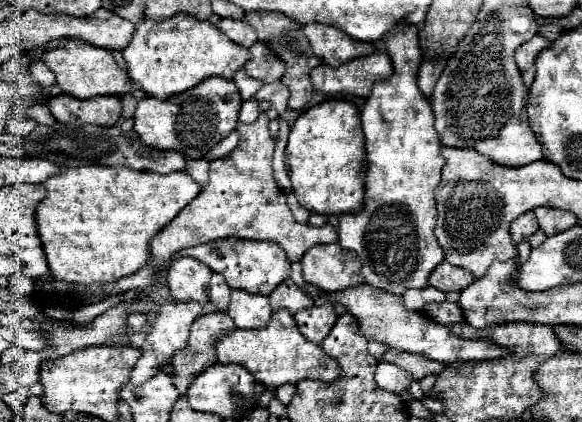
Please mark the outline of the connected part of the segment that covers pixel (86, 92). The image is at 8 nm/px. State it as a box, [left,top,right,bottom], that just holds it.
[40,40,132,100]

